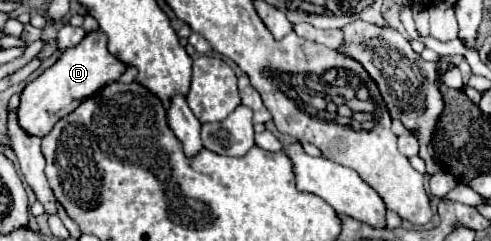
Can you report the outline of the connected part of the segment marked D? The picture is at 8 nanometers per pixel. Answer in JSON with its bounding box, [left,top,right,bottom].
[18,32,126,136]

